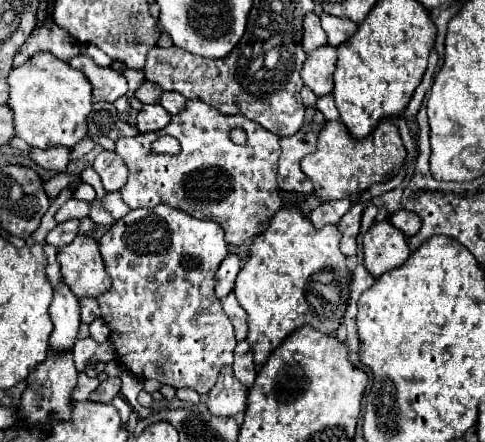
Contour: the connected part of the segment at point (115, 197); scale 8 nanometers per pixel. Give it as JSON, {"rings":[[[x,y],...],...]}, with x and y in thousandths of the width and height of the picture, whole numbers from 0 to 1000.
{"rings":[[[225,434],[221,443],[216,443],[216,452],[212,452],[212,466],[229,480],[229,489],[237,493],[237,498],[245,498],[245,493],[254,493],[258,484],[266,484],[266,466],[249,452],[249,439],[245,434]]]}

